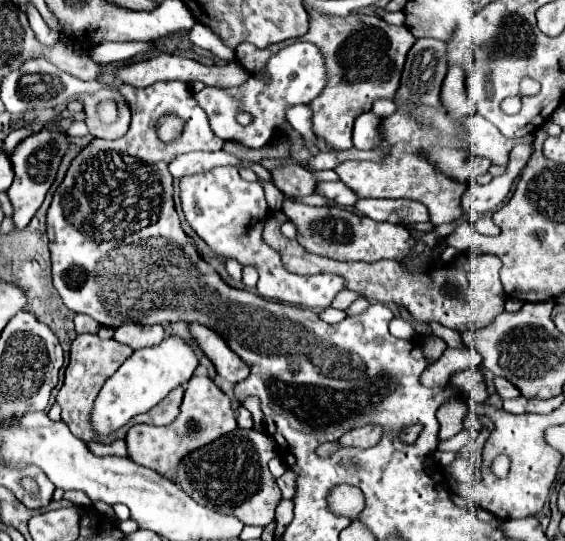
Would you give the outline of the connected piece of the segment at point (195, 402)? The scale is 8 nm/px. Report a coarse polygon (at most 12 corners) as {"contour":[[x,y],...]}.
{"contour":[[206,375],[186,383],[166,427],[134,425],[128,457],[166,479],[192,449],[234,431],[230,397]]}

